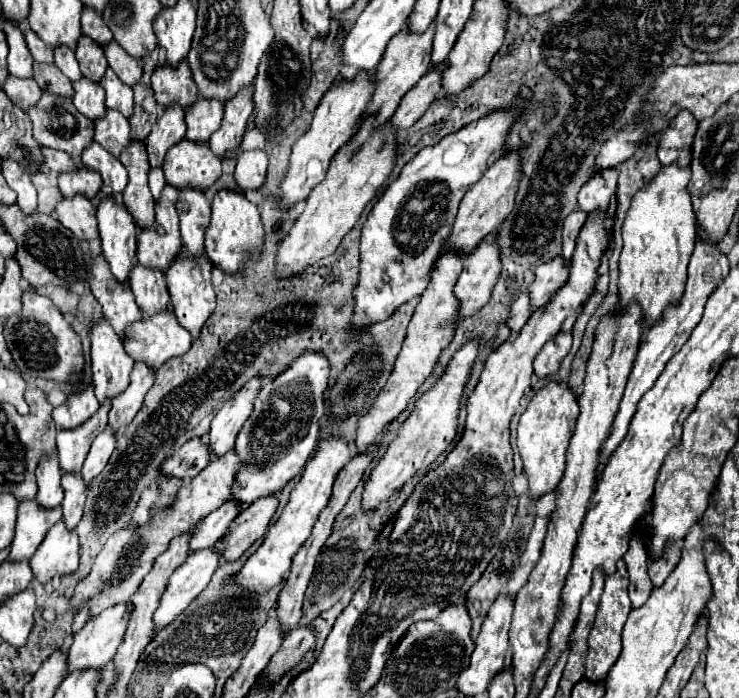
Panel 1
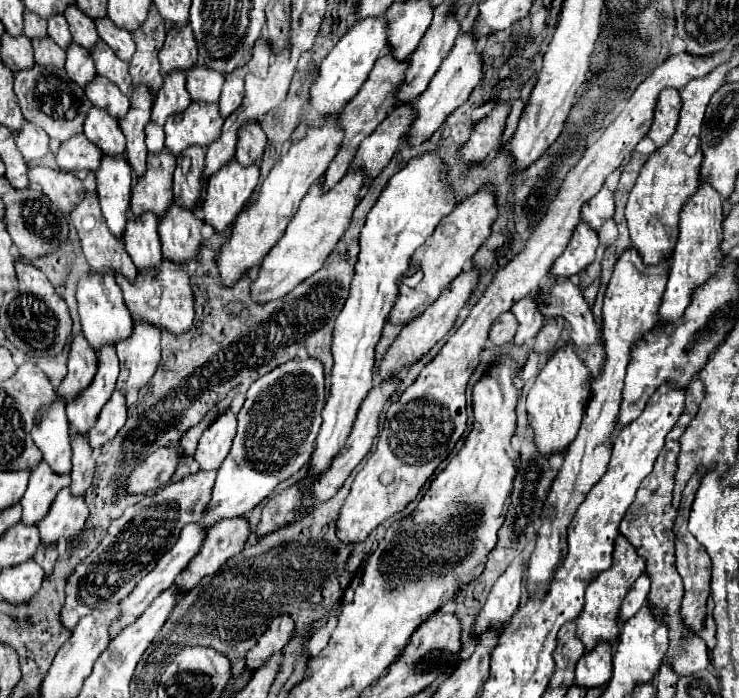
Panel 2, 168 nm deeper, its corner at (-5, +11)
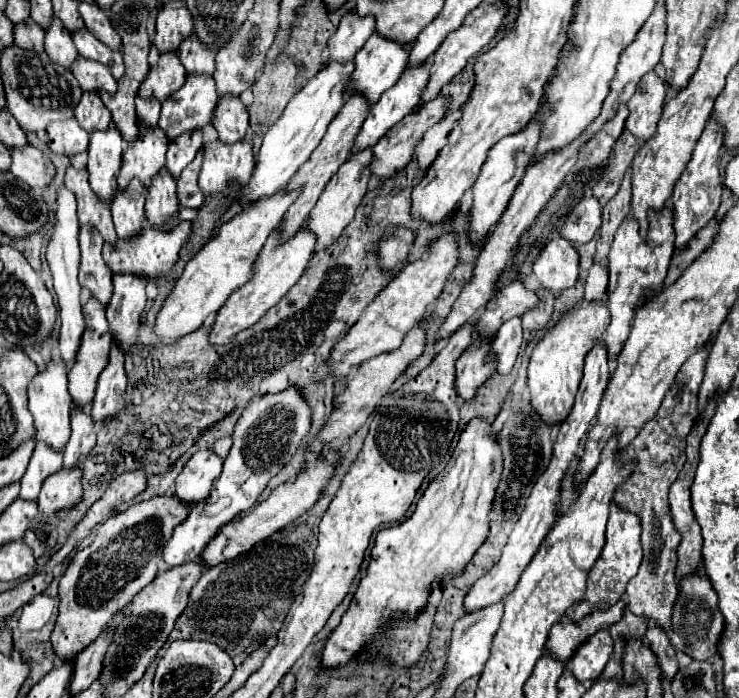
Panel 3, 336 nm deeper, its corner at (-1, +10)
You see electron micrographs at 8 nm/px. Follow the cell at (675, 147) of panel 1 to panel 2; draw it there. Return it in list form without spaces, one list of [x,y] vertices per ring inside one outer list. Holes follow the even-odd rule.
[[[665,88],[659,96],[657,108],[655,108],[655,122],[649,130],[649,138],[653,138],[655,146],[661,148],[661,144],[667,144],[673,132],[677,130],[677,120],[681,112],[681,96],[679,90]]]

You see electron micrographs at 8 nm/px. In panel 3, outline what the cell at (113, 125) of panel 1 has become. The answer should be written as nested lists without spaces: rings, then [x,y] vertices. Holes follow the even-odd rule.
[[[79,55],[77,61],[73,61],[73,65],[69,69],[75,75],[75,79],[79,81],[83,91],[101,91],[103,89],[111,95],[117,91],[117,81],[109,73],[109,67],[105,67],[97,61],[89,61]]]

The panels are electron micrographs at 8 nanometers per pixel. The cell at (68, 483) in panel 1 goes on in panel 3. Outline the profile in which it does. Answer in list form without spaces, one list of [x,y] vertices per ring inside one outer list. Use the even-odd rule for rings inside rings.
[[[89,405],[87,407],[73,407],[71,409],[71,437],[65,445],[65,467],[77,467],[81,465],[83,455],[89,455],[89,451],[95,445],[95,429],[93,429],[93,417],[89,417]]]

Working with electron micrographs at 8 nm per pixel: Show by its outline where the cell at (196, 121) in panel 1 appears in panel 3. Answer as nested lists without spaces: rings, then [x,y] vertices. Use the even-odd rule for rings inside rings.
[[[189,37],[189,41],[181,43],[179,49],[181,63],[185,65],[187,73],[207,73],[213,75],[215,71],[215,53],[213,49],[205,49],[197,37]]]

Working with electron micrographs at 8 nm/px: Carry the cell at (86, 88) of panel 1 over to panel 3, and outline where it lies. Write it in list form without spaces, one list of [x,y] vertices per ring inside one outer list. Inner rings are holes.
[[[53,17],[49,29],[45,29],[45,53],[51,61],[63,67],[69,67],[77,57],[77,49],[71,41],[71,35],[61,25],[61,21],[57,21],[57,17]]]

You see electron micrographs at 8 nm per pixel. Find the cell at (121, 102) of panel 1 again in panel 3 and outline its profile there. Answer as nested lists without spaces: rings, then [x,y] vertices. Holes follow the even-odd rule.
[[[85,27],[83,29],[75,29],[71,31],[71,39],[77,47],[77,51],[93,61],[99,61],[107,67],[111,67],[111,73],[115,79],[123,77],[123,59],[121,59],[121,51],[113,51],[107,45],[103,45],[99,39],[95,39]]]

